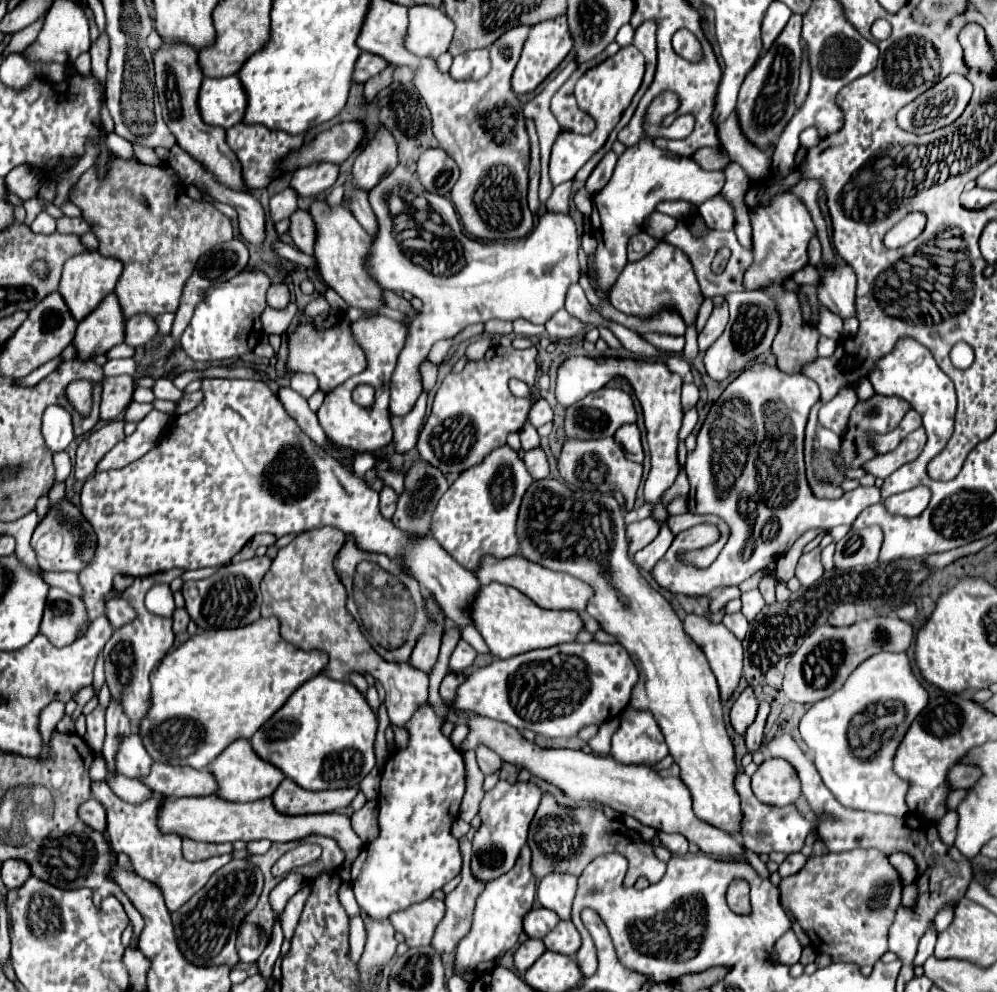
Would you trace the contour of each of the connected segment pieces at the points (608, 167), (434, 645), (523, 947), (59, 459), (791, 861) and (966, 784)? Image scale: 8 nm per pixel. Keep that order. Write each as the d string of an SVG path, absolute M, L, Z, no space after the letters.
M610 150L610 152L598 162L598 166L592 170L592 174L590 174L588 180L586 180L586 188L588 188L590 194L596 194L596 192L600 192L600 190L606 186L606 182L612 178L616 160L618 160L618 156Z
M426 590L424 592L424 598L428 602L428 610L436 616L436 624L428 626L426 628L426 634L418 640L418 646L414 648L412 656L410 656L410 664L424 670L426 674L430 674L436 658L438 658L438 650L440 650L440 640L442 640L442 628L444 628L444 616L438 612L438 608L434 606L432 598L426 596Z
M530 938L530 940L526 940L524 944L520 944L518 946L518 950L514 952L514 968L520 972L520 974L524 974L528 968L530 968L530 964L534 964L542 954L544 954L544 944L542 944L542 940L534 940L534 938Z
M66 452L54 454L54 466L56 466L56 480L66 480L72 472L72 462Z
M800 852L788 854L788 858L784 860L784 864L780 864L780 870L778 870L780 878L788 878L788 876L792 876L792 874L798 874L800 868L806 864L806 860L808 860L808 858L806 858L804 854L800 854Z
M956 764L954 768L950 768L948 772L948 784L952 790L958 788L970 788L980 776L980 770L974 766L964 766L964 764Z

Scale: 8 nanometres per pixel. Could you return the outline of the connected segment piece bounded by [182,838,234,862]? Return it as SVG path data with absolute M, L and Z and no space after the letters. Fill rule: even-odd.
M184 838L184 858L190 862L198 862L198 860L206 860L210 856L220 856L220 854L230 854L234 850L232 844L202 844L202 842L194 842L194 840L186 840Z

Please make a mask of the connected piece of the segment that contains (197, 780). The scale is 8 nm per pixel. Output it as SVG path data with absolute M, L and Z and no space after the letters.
M154 762L150 774L144 776L140 782L162 798L210 796L216 792L216 782L208 768L196 770Z

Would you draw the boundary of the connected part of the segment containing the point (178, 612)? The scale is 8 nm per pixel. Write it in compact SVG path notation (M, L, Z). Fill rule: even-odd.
M176 608L172 618L174 618L174 632L176 632L176 634L178 634L178 632L184 632L186 626L188 626L188 622L190 622L190 616L188 616L186 608Z

